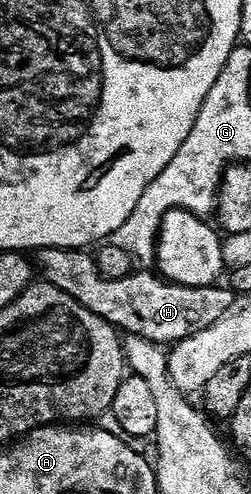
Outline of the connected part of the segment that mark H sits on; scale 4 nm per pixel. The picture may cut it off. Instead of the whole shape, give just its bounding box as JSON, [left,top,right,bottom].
[36,247,235,345]

